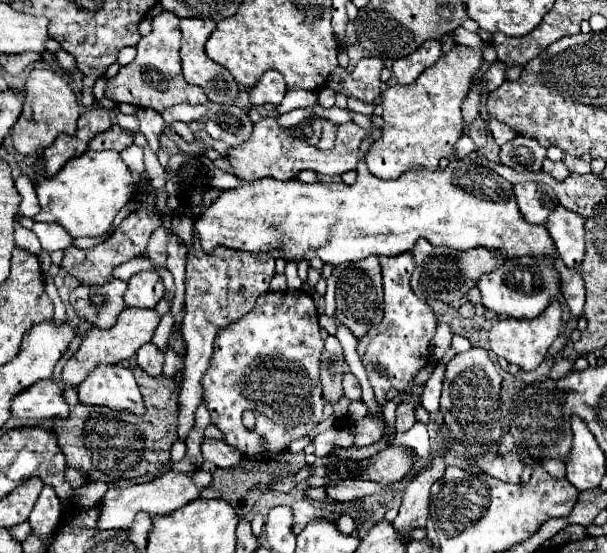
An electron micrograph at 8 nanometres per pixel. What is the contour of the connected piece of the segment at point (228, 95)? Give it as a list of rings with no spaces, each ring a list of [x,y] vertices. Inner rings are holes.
[[[181,19],[181,31],[183,31],[183,45],[181,45],[181,59],[183,59],[183,75],[185,75],[185,81],[191,83],[191,85],[197,85],[197,87],[203,87],[207,99],[211,103],[225,103],[225,105],[231,105],[239,93],[239,85],[235,83],[233,75],[221,67],[221,65],[215,65],[203,51],[203,45],[205,41],[209,39],[211,31],[215,29],[215,21],[211,19]]]

